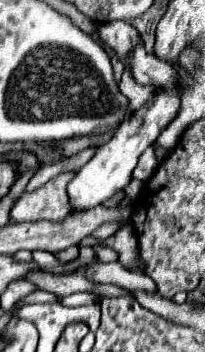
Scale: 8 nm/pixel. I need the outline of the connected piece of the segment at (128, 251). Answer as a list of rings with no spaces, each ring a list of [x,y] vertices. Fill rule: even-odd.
[[[125,224],[122,229],[104,241],[93,237],[86,237],[81,241],[79,247],[106,245],[115,250],[119,255],[119,262],[132,271],[143,272],[145,266],[137,258],[137,235],[130,224]]]

